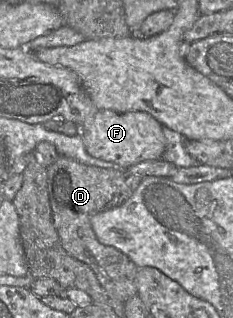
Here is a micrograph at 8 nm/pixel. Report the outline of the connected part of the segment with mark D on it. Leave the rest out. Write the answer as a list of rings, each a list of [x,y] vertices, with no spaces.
[[[58,156],[48,167],[47,176],[53,224],[63,248],[71,256],[87,264],[110,295],[121,302],[127,302],[137,294],[138,267],[115,247],[98,241],[91,226],[91,217],[122,205],[133,195],[144,177],[131,174],[127,169],[85,165],[65,156]]]

